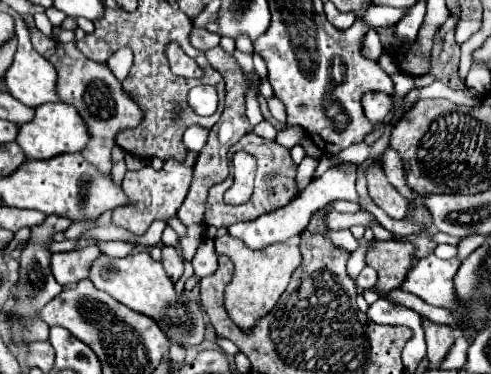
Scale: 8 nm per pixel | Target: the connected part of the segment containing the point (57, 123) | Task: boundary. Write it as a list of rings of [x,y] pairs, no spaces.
[[[44,103],[42,107],[36,107],[36,115],[30,123],[20,125],[16,143],[22,147],[26,159],[52,159],[62,153],[78,153],[86,147],[90,139],[88,127],[78,115],[76,107],[66,103]]]

